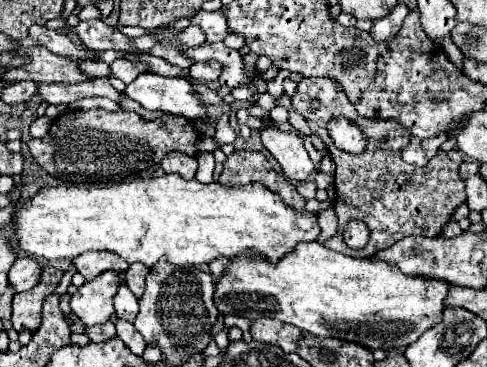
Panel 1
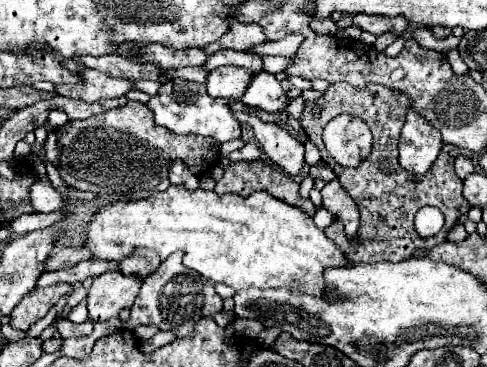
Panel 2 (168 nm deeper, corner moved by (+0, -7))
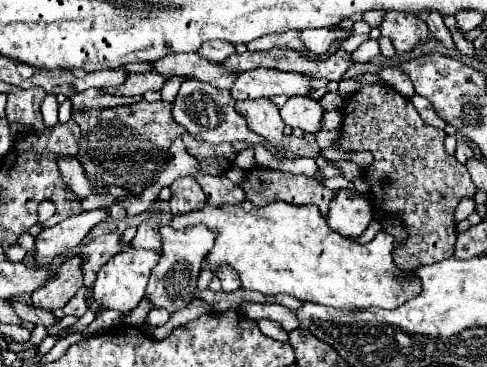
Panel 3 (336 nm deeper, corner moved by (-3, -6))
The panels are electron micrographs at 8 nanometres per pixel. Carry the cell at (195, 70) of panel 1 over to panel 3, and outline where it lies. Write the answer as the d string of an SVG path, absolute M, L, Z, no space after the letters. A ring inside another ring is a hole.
M251 69L237 73L231 85L233 99L257 99L273 95L307 95L309 81L299 73L285 73L275 69Z

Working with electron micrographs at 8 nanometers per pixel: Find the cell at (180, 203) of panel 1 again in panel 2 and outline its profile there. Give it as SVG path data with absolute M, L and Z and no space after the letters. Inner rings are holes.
M170 186L166 192L154 192L144 200L116 202L100 208L90 222L84 248L88 248L94 258L114 262L120 262L136 248L156 250L162 260L172 252L182 250L186 268L192 268L204 278L222 282L234 290L246 290L250 286L260 290L290 288L292 294L312 294L324 300L336 298L336 290L324 280L324 270L330 266L348 266L344 252L340 252L340 248L324 234L322 228L314 224L308 214L300 212L300 208L284 204L282 200L276 200L274 196L268 196L268 192L252 192L250 196L218 196L216 192L200 188L188 192L184 186Z

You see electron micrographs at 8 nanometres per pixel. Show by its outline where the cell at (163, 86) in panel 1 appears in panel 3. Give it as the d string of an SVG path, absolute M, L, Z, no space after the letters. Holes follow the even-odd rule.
M187 79L181 83L181 89L173 101L173 119L183 125L193 137L207 141L207 143L233 143L233 141L249 141L249 143L263 143L261 135L255 135L241 113L235 109L235 99L231 99L227 89L217 89L209 83Z

